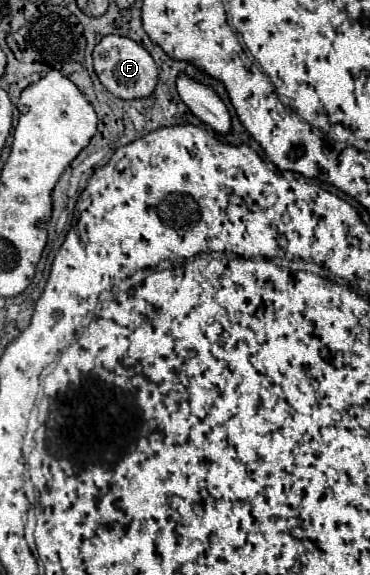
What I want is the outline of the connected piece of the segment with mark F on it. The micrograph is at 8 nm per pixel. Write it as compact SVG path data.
M105 36L93 50L93 60L95 60L95 72L101 80L101 84L117 98L123 100L137 100L137 98L147 98L153 94L157 86L157 76L159 68L149 56L149 52L133 42L131 38L125 36Z

